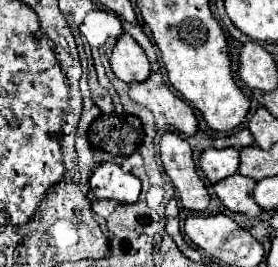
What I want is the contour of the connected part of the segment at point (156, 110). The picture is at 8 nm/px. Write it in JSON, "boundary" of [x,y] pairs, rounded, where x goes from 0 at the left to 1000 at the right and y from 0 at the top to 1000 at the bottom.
{"boundary":[[[471,94],[471,139],[514,176],[514,191],[529,199],[536,236],[543,236],[543,281],[536,281],[522,303],[507,303],[507,311],[493,311],[493,303],[464,311],[464,363],[471,363],[471,378],[529,401],[529,408],[558,431],[558,476],[565,476],[565,483],[637,483],[637,491],[658,491],[665,506],[694,506],[694,498],[709,491],[701,423],[694,423],[694,408],[687,408],[658,371],[644,371],[644,363],[594,318],[586,288],[572,281],[572,251],[565,251],[572,236],[565,236],[558,176],[550,176],[550,161],[529,146],[514,101],[507,101],[507,94]]]}

